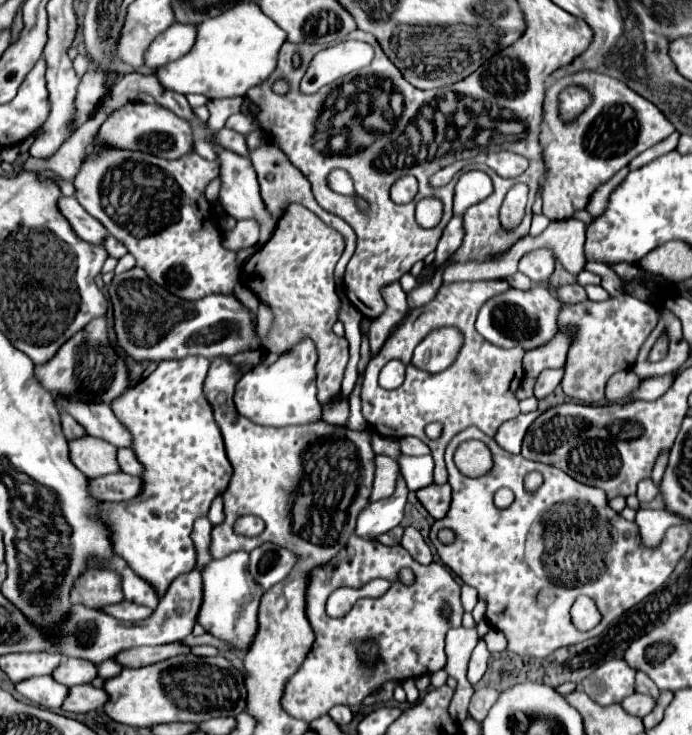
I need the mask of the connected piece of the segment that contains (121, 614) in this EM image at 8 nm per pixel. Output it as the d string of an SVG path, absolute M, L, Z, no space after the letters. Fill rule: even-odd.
M127 600L119 602L117 606L105 606L103 608L105 614L111 614L113 618L117 620L123 620L123 622L139 622L139 620L145 620L151 616L151 608L145 608L145 606L139 606L139 604L131 604Z

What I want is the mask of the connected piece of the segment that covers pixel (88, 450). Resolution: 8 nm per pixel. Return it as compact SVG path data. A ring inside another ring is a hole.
M85 434L83 438L69 440L69 458L87 478L119 472L115 452L115 446L89 434Z

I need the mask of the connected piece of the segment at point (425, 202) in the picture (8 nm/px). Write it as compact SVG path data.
M429 196L429 198L423 198L417 202L415 218L417 218L419 226L435 228L441 222L441 216L443 216L443 204L439 198Z

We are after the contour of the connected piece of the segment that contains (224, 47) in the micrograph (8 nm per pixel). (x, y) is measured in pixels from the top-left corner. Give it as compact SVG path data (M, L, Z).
M237 4L227 12L201 22L201 26L197 26L195 46L183 58L159 68L155 76L165 90L179 94L203 94L209 100L245 96L249 88L261 84L275 70L283 42L285 32L267 18L257 4Z

